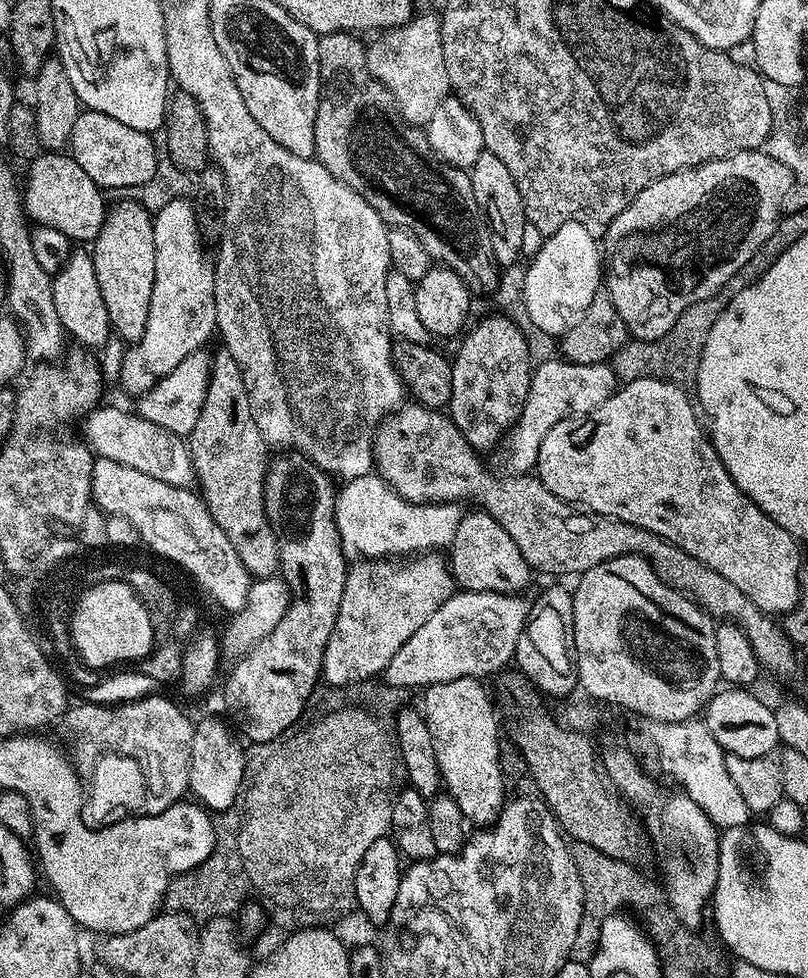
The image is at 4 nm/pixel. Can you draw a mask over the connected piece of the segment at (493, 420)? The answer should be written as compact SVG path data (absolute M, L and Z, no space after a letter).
M495 315L473 323L463 333L460 349L452 360L452 393L446 412L477 450L492 448L496 443L497 447L516 425L530 394L534 371L528 340L522 330L507 316Z

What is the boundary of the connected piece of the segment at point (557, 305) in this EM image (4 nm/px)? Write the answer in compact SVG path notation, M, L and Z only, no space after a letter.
M573 220L563 223L553 235L545 237L544 244L531 257L527 265L523 296L531 321L544 333L562 336L572 327L576 317L586 310L586 307L600 291L604 274L603 270L602 252L597 237L592 236L581 223Z

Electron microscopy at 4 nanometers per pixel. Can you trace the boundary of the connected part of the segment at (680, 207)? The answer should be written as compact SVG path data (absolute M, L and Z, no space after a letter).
M757 150L735 152L732 156L687 168L670 174L666 178L658 178L658 182L643 188L634 198L634 202L630 202L630 206L626 206L626 210L622 210L622 214L618 214L618 218L614 218L614 222L610 222L608 231L602 240L603 247L606 249L606 291L608 298L614 302L614 310L618 310L622 322L626 322L629 337L632 340L662 338L671 330L674 322L678 322L680 315L690 306L694 306L694 302L702 302L702 298L710 298L714 294L718 294L718 290L722 290L726 286L726 282L730 282L730 278L734 278L734 274L738 274L738 270L742 270L742 266L746 266L746 262L750 262L750 258L754 258L754 254L762 246L762 242L766 242L766 238L770 238L770 234L774 234L776 224L782 215L786 190L790 190L791 185L792 171L786 166L782 166L782 162L778 162L773 156L768 155L767 151Z

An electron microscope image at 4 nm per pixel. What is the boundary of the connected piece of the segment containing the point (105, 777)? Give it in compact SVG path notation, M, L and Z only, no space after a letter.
M112 754L109 760L100 760L92 772L92 785L85 787L78 794L76 817L80 820L80 828L88 832L88 836L100 836L100 832L112 832L118 822L134 815L144 820L149 813L145 811L148 790L144 783L144 772L133 760Z

